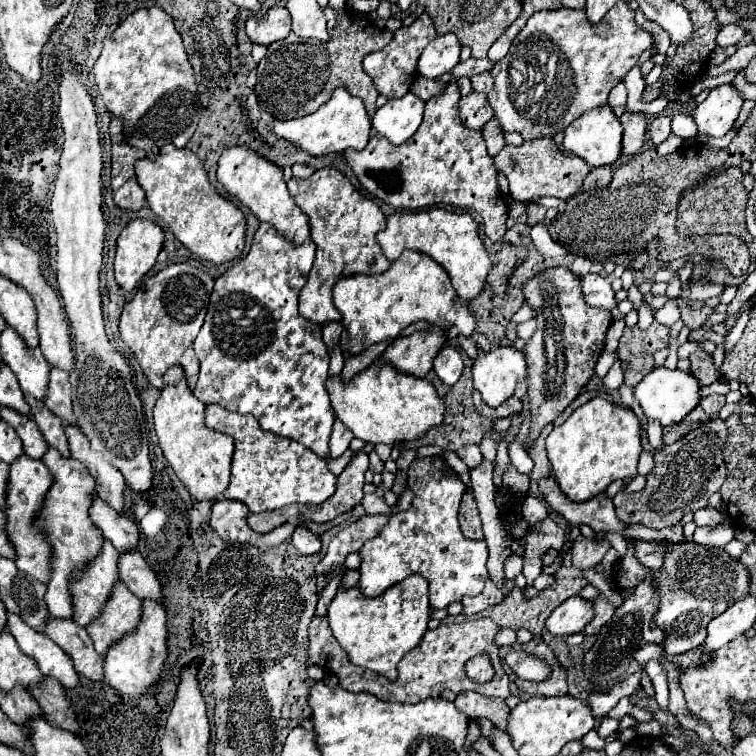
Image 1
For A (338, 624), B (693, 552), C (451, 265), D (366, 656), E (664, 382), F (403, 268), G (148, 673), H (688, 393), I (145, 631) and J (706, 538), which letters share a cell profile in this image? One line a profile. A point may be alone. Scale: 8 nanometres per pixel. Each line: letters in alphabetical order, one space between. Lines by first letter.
A D
B
C
E H
F
G I
J

